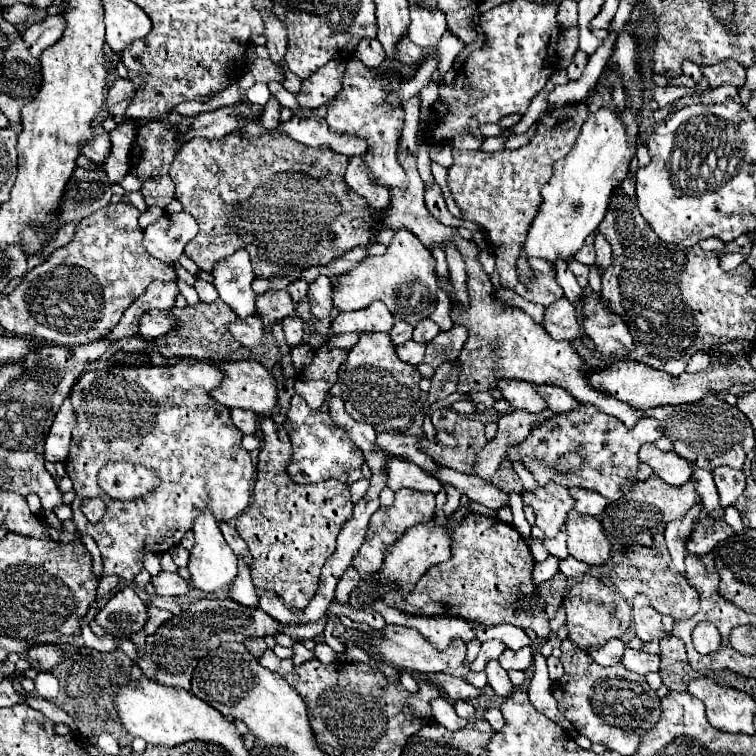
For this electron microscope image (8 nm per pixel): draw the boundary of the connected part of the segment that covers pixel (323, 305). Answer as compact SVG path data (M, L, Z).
M319 276L315 282L309 286L309 302L311 302L311 312L317 320L329 318L329 312L333 310L331 304L331 290L333 282L327 276Z

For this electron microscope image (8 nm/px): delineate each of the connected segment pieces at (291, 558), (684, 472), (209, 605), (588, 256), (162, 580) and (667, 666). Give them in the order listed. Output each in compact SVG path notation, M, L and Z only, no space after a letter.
M265 416L261 418L259 432L263 436L263 446L257 464L253 502L237 516L235 528L253 558L253 584L257 588L275 590L287 606L303 610L319 590L321 568L335 552L339 530L353 514L351 490L349 484L335 478L307 486L295 484L287 474L293 446L285 428Z
M653 444L641 446L639 460L649 464L653 472L669 486L683 486L685 482L691 480L693 474L693 466L689 460L677 456L675 452L661 452Z
M231 598L227 600L195 600L179 616L173 616L171 620L163 622L155 634L147 636L145 644L145 654L139 660L141 670L145 676L155 678L161 684L167 686L179 686L189 690L191 674L197 662L207 656L207 652L215 650L223 642L245 642L255 636L267 636L275 634L279 628L277 620L261 612L259 608L249 608L243 606Z
M591 232L581 248L581 252L577 252L577 262L583 262L583 264L589 264L593 266L595 264L595 252L593 252L593 242L595 242L595 232Z
M161 572L153 578L153 586L159 596L185 596L191 592L189 580L181 578L177 572Z
M667 636L661 640L661 670L659 676L663 678L663 684L671 690L685 690L689 680L699 676L687 662L685 644L677 640L675 636Z

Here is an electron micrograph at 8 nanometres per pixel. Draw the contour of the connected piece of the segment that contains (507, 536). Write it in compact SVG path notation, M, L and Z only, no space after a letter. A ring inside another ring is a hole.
M473 514L453 534L451 560L431 566L425 572L425 592L419 588L409 594L391 590L383 596L383 600L387 606L395 606L417 616L457 616L487 626L507 622L521 628L531 628L537 638L547 640L551 634L549 620L561 608L569 582L565 574L557 572L555 578L537 586L531 582L533 566L535 562L527 542L511 524L505 524L499 518ZM539 588L545 588L545 594L539 594Z

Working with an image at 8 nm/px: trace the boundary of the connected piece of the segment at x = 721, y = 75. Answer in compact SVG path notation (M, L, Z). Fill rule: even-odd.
M731 60L713 64L713 66L705 66L701 68L701 72L707 78L709 88L719 88L723 84L741 88L745 84L745 68L741 68L737 62L731 62Z

